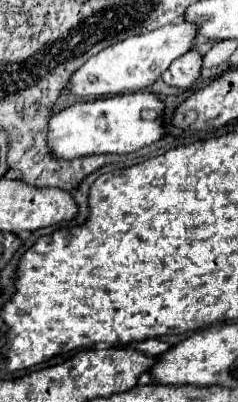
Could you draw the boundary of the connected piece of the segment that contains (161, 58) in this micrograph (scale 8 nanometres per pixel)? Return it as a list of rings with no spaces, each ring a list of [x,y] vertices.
[[[174,24],[164,26],[146,34],[130,36],[114,46],[104,48],[96,56],[92,56],[82,68],[78,68],[68,82],[68,92],[82,98],[100,98],[106,94],[124,94],[124,92],[136,92],[152,86],[160,74],[174,62],[178,56],[186,54],[192,48],[192,40],[196,38],[196,26],[194,24]]]

